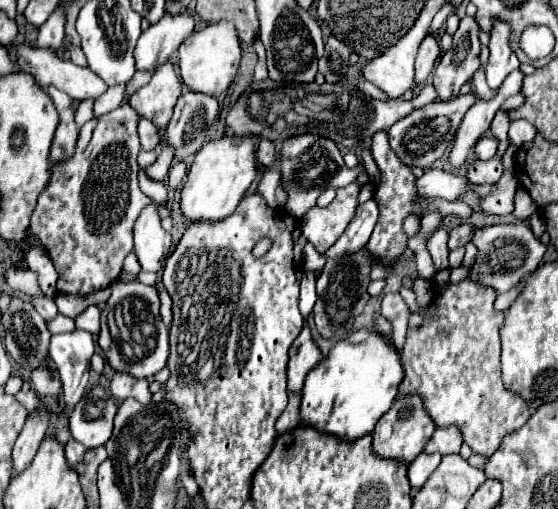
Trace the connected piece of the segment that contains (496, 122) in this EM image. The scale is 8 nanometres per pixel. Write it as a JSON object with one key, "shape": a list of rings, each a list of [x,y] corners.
{"shape":[[[499,110],[491,125],[489,127],[490,132],[498,141],[497,155],[502,158],[504,151],[509,144],[508,130],[510,126],[510,120],[506,111]]]}

